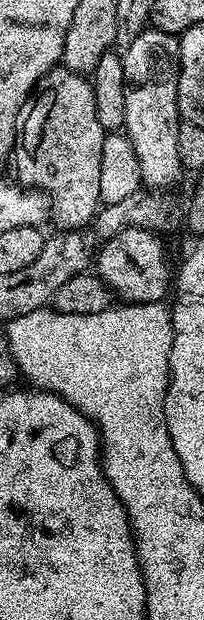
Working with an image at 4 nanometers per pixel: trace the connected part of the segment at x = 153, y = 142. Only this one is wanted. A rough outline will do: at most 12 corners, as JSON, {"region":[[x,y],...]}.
{"region":[[151,28],[123,47],[123,133],[140,181],[182,174],[180,40]]}

